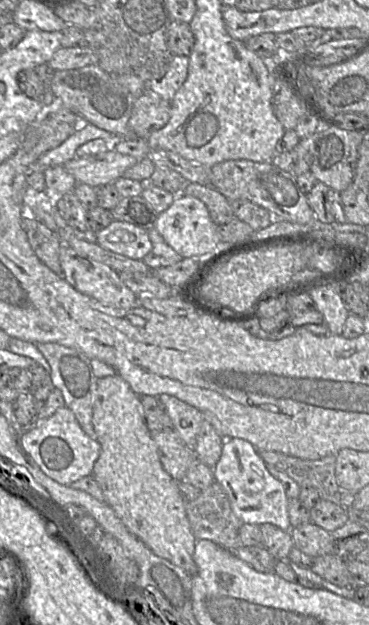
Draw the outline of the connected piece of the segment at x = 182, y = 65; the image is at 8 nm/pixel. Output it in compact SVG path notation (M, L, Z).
M174 55L165 75L161 79L151 79L147 82L147 92L171 102L179 88L186 81L188 68L189 57Z

